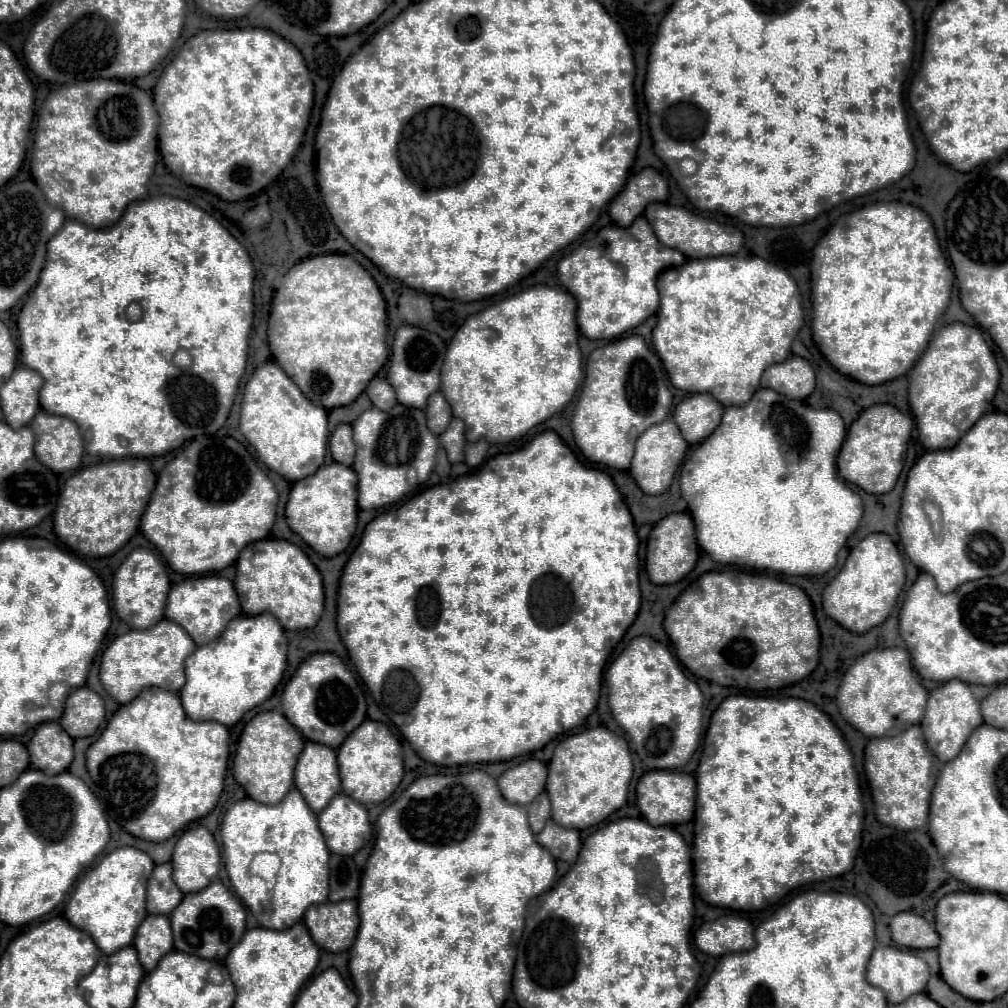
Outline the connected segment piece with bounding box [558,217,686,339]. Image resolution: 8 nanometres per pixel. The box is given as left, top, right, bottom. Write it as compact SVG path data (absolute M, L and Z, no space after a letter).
M638 217L630 227L608 225L596 237L584 241L558 263L560 283L576 297L576 323L588 339L614 339L634 329L658 309L656 277L668 267L678 267L686 257L658 243L652 227Z

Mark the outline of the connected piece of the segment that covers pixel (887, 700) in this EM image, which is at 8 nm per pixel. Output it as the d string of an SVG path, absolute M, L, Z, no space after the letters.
M888 647L864 653L842 677L838 687L838 709L842 717L866 737L898 735L906 727L920 723L928 691L916 679L906 649Z

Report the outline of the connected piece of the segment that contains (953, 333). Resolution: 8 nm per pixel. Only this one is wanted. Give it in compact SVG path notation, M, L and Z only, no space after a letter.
M952 323L940 327L908 374L908 401L925 449L948 449L990 409L1000 373L996 359L976 327Z

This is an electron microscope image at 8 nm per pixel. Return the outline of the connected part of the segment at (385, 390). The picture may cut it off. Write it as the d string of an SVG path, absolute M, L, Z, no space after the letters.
M378 377L372 379L366 387L366 395L374 403L374 407L378 407L380 411L388 411L390 407L396 405L394 389L390 387L390 383L386 379L378 379Z

